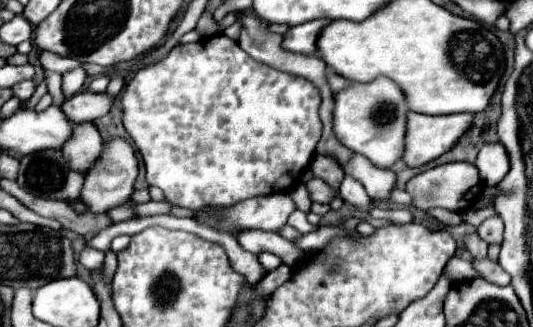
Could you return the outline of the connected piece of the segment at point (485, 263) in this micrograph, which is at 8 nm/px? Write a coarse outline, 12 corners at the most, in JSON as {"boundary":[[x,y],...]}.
{"boundary":[[473,259],[473,267],[491,283],[509,285],[497,261]]}

